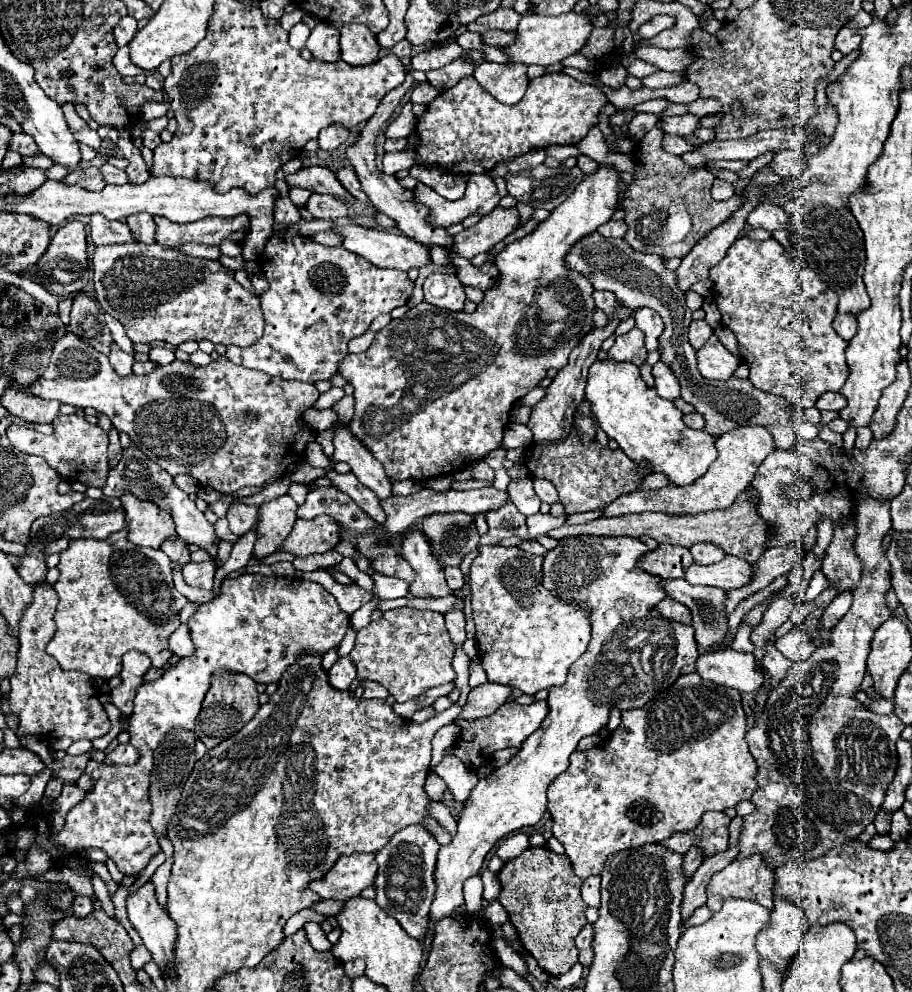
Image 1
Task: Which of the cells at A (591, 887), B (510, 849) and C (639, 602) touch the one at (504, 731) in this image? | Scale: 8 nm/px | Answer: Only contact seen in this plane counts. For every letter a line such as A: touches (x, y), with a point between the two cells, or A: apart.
A: apart
B: apart
C: touches (540, 724)

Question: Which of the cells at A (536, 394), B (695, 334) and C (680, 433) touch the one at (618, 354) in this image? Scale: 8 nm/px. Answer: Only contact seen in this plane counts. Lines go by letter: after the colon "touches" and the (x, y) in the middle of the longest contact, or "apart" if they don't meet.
A: apart
B: apart
C: touches (623, 361)

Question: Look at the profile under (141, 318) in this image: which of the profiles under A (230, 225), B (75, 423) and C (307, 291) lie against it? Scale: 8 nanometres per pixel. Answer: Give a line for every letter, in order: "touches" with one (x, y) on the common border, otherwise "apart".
A: touches (163, 245)
B: apart
C: touches (262, 332)

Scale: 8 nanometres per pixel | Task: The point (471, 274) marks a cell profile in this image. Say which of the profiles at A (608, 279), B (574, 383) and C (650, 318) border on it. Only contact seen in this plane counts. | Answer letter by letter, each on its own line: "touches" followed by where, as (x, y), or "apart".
A: apart
B: apart
C: apart

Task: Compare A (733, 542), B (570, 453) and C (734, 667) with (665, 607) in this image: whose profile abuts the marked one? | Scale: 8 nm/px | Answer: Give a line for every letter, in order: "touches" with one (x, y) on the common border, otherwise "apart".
A: apart
B: apart
C: apart

